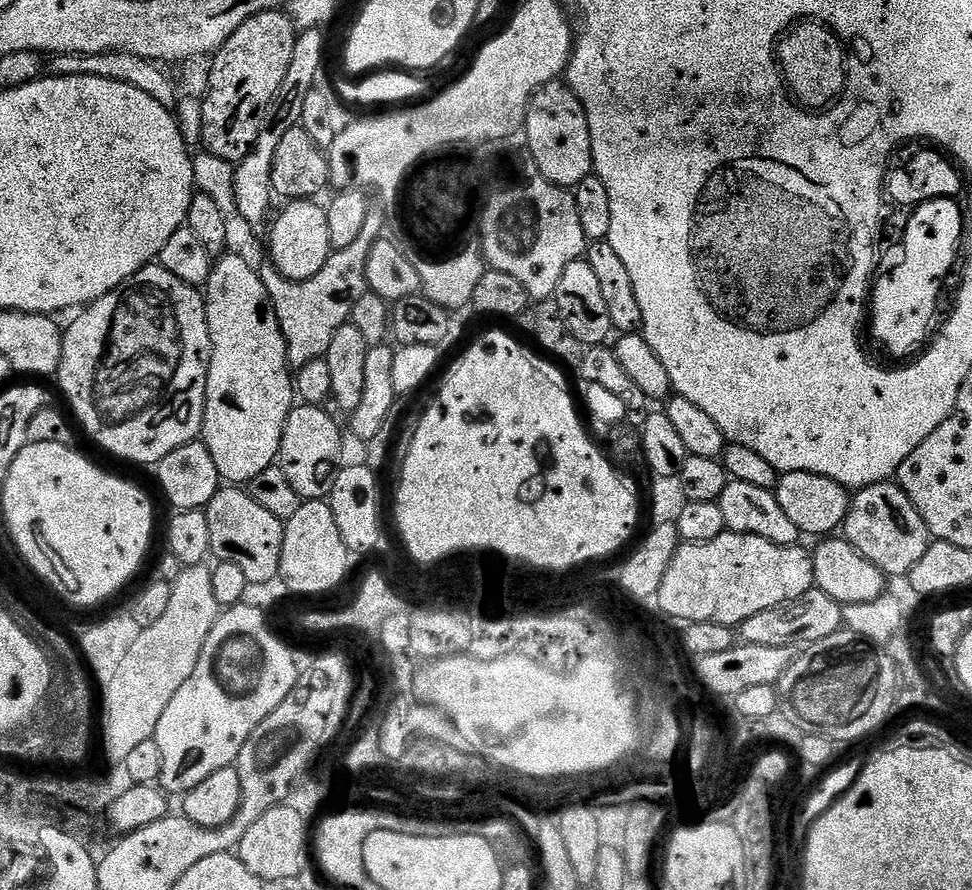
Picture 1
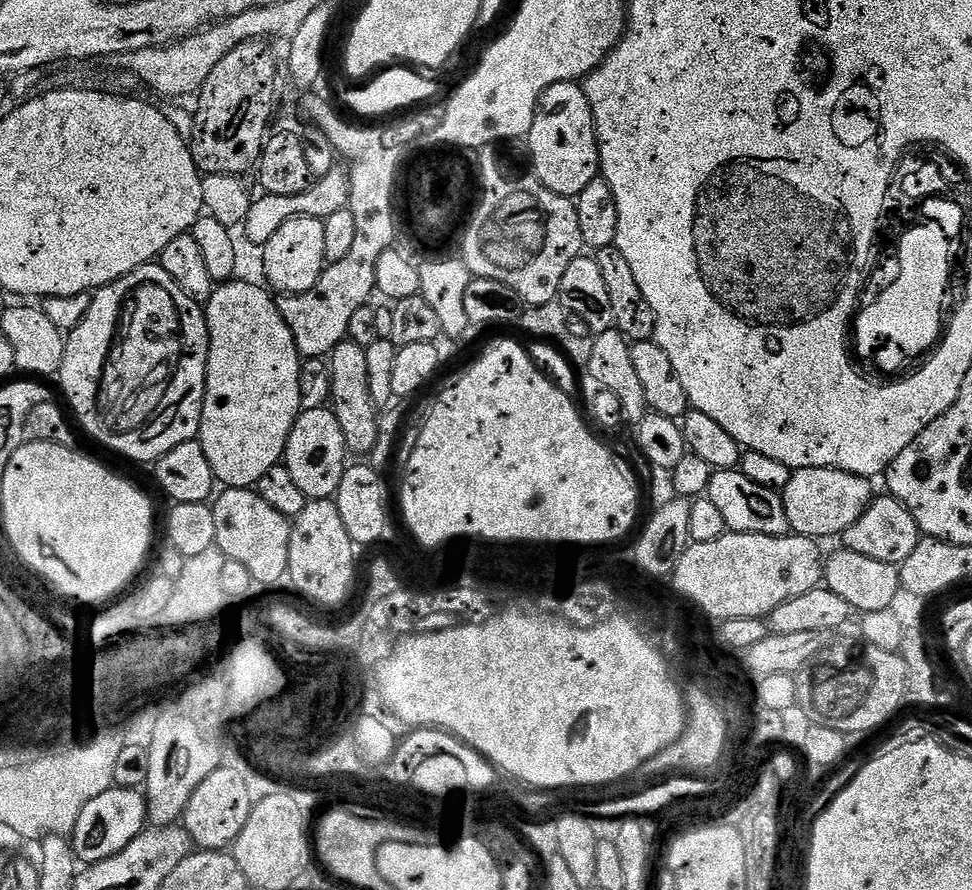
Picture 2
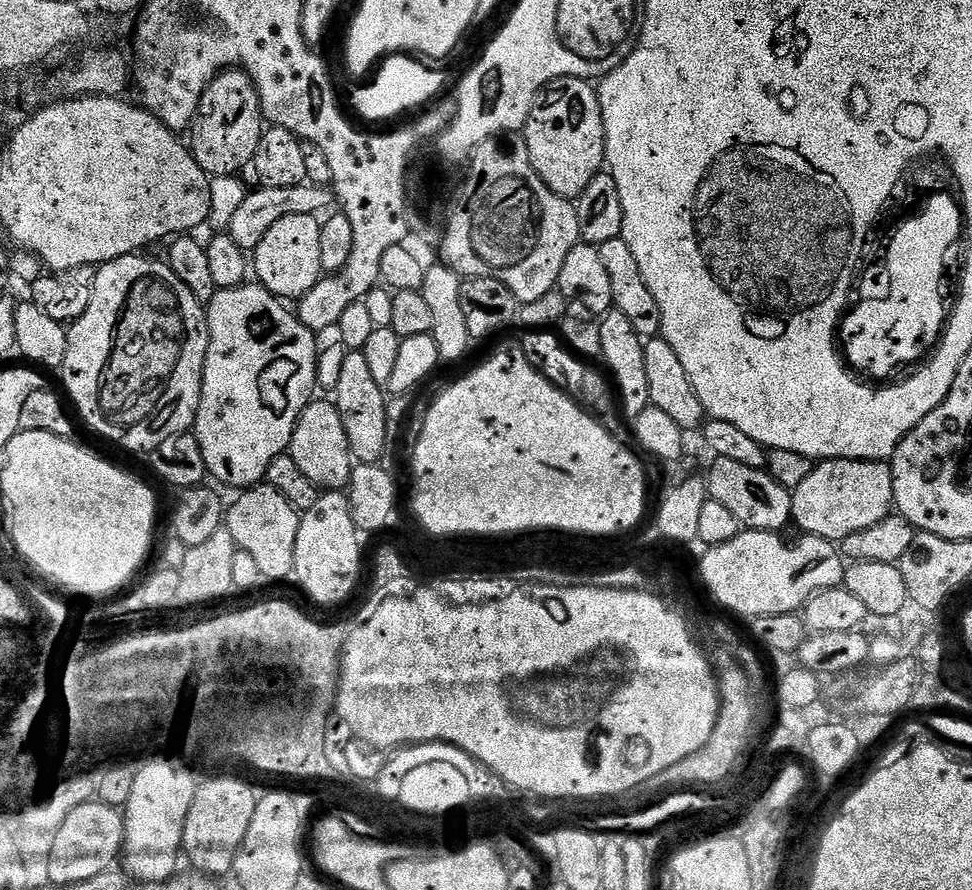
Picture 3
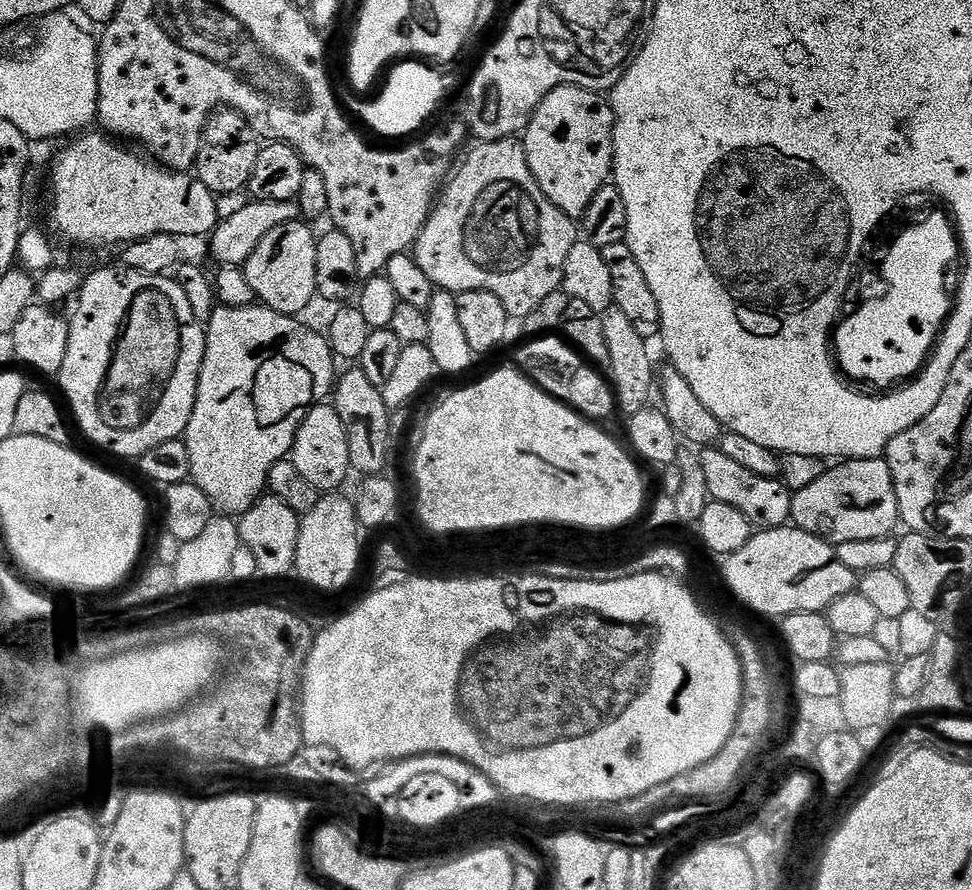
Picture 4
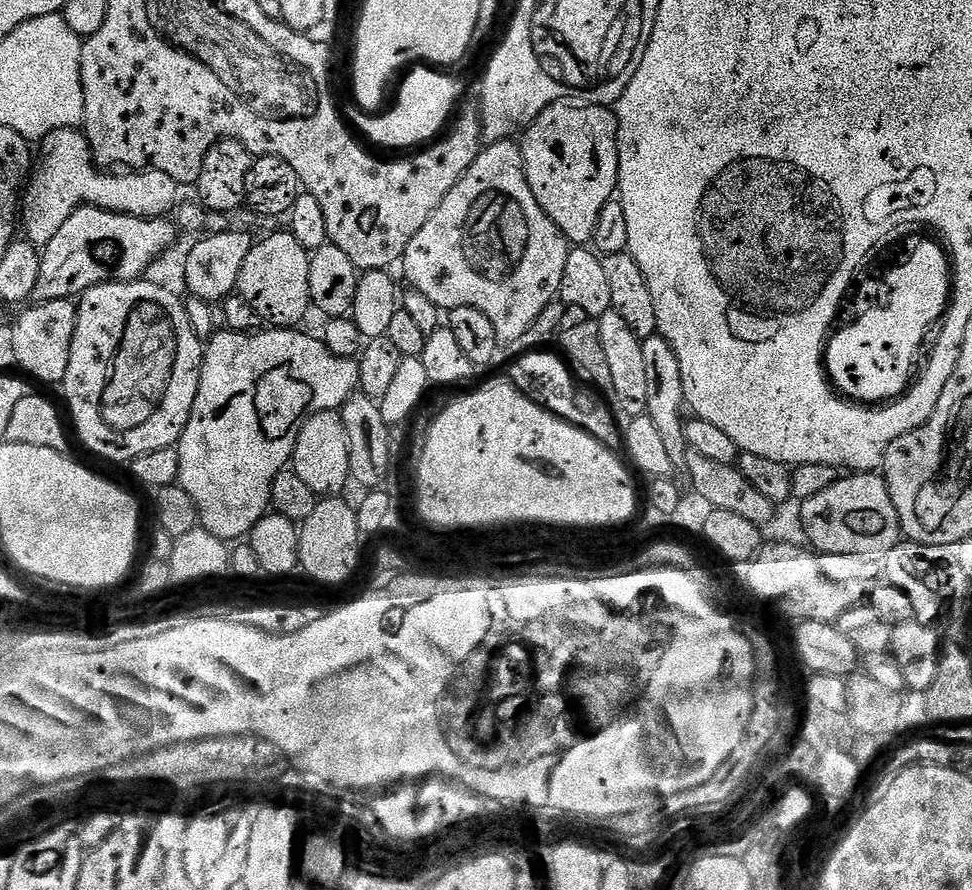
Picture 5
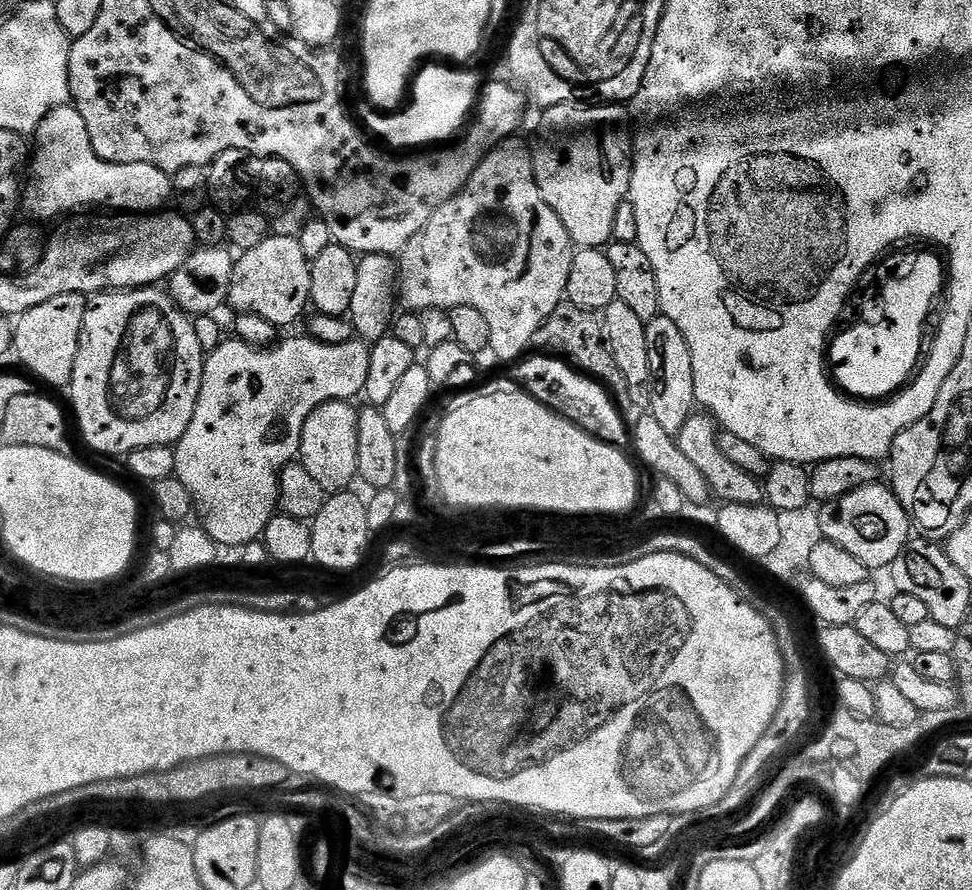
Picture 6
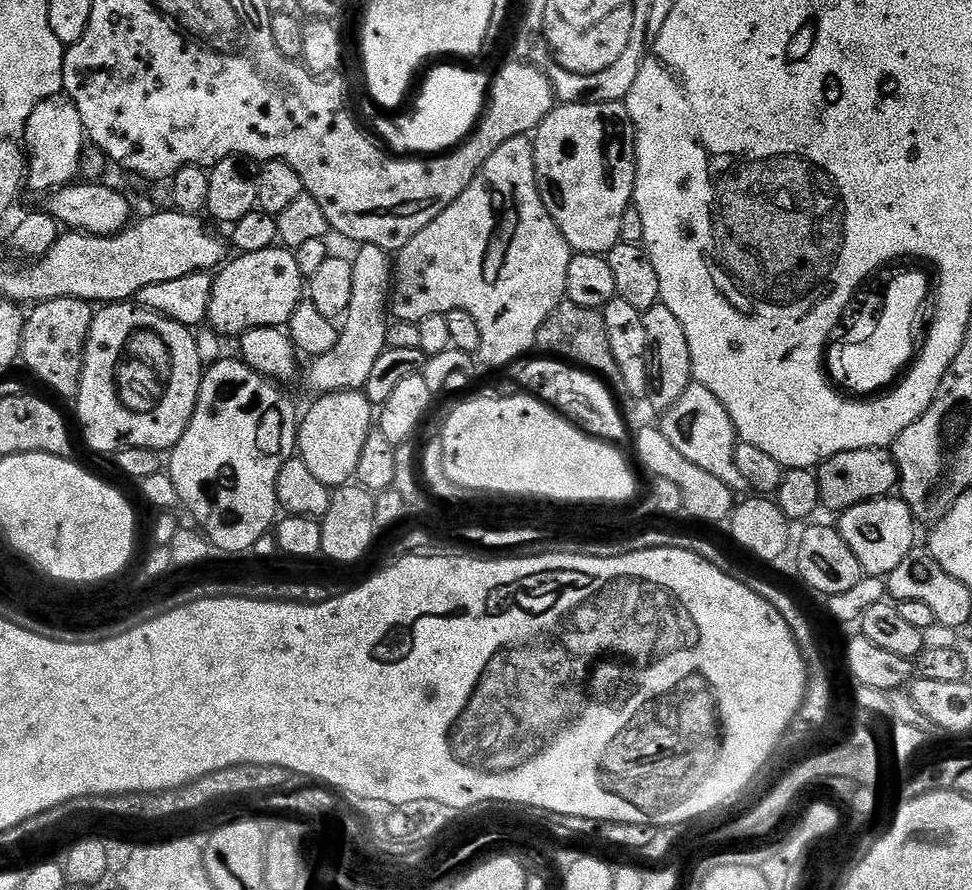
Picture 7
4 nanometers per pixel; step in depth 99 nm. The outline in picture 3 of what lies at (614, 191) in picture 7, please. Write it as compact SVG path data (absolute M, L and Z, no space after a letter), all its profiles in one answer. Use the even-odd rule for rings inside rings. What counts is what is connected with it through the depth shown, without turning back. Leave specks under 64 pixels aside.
M573 80L547 93L548 101L537 103L532 109L532 117L523 129L522 137L528 143L527 163L536 171L536 179L545 184L556 196L579 198L590 186L595 176L601 175L605 167L604 159L604 123L602 122L602 106L597 89L583 80Z

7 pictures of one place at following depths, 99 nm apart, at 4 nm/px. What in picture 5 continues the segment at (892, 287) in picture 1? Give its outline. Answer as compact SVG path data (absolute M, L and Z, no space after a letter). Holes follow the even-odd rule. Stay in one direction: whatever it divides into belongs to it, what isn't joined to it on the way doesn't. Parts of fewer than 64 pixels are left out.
M920 242L920 252L916 256L905 255L900 265L894 269L896 278L896 296L877 303L871 314L864 316L856 328L848 328L844 336L836 336L836 344L826 354L826 371L831 383L845 397L860 402L888 402L899 398L908 391L914 380L912 367L916 364L916 355L920 347L925 347L924 328L934 328L936 316L945 315L948 303L944 300L944 256L940 256L938 242Z

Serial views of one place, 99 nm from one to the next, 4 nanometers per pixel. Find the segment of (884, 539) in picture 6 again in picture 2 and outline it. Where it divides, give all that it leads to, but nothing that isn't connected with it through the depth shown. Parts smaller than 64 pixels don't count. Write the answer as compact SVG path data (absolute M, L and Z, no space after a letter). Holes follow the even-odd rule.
M798 468L782 493L788 527L795 535L821 538L847 533L862 518L874 499L873 481L837 468Z

